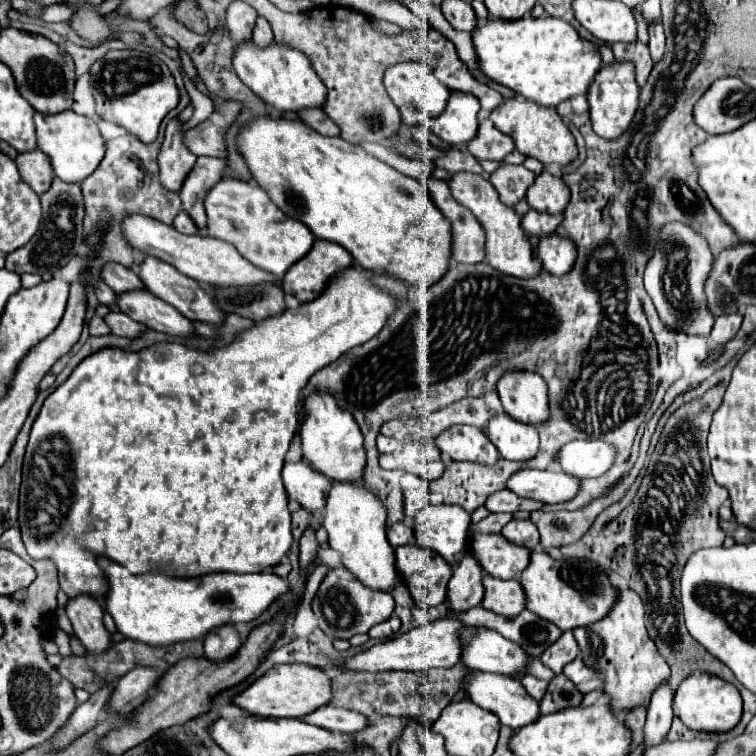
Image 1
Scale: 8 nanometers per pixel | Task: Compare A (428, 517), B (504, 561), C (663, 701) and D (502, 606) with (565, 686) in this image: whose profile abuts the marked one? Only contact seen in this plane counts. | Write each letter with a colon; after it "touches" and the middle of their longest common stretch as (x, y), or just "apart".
A: apart
B: apart
C: apart
D: apart

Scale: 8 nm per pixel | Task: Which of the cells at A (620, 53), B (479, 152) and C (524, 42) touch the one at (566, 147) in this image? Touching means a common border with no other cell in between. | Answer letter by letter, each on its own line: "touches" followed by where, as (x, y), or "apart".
A: apart
B: touches (501, 131)
C: touches (535, 102)

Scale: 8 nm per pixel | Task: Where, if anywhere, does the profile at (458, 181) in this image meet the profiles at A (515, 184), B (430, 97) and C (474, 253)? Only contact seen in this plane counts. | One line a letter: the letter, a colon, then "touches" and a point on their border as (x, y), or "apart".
A: touches (497, 193)
B: apart
C: touches (473, 216)

